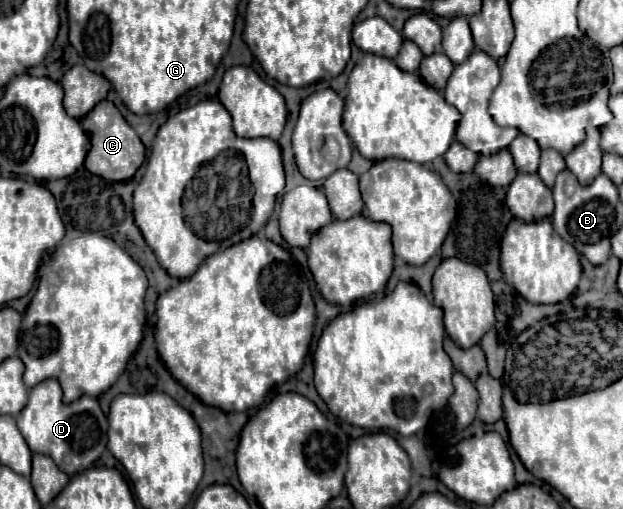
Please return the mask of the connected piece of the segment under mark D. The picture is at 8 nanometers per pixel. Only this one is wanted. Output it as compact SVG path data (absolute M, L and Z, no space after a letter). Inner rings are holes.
M44 380L30 388L30 400L16 418L18 428L32 452L50 456L62 472L74 476L90 468L106 450L108 422L96 398L82 396L72 404L62 402L62 388L56 380Z

